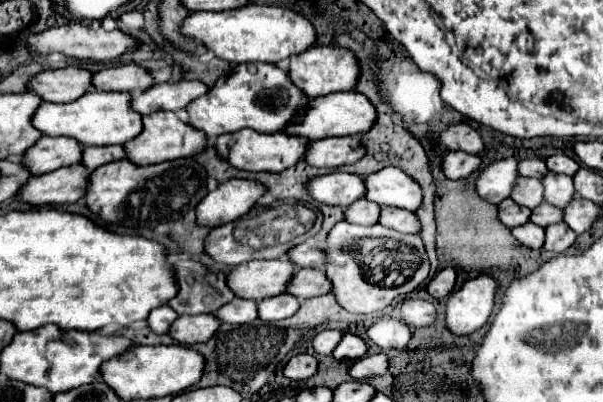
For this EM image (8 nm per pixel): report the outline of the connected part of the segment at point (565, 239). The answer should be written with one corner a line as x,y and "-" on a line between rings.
555,224
555,226
547,226
547,240
543,244
543,250
549,252
565,252
567,248
573,246
577,234
567,226
567,224

